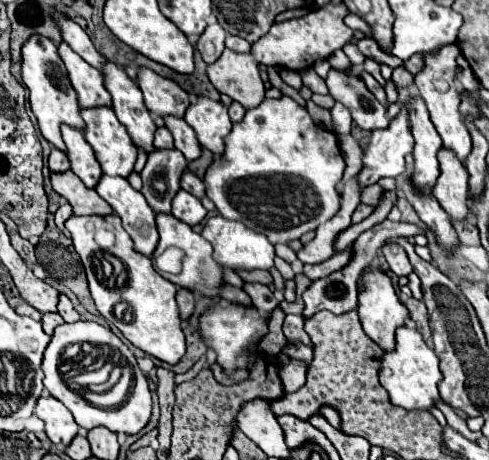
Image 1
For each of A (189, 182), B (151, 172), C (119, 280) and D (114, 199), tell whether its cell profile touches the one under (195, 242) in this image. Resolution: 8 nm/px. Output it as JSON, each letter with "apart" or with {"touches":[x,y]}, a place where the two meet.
{"A":"apart","B":{"touches":[163,212]},"C":{"touches":[171,281]},"D":{"touches":[157,235]}}

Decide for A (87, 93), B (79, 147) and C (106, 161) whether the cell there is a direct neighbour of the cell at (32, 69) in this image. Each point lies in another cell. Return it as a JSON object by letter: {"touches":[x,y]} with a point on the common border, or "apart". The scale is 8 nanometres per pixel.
{"A":{"touches":[68,76]},"B":{"touches":[61,134]},"C":{"touches":[82,118]}}

